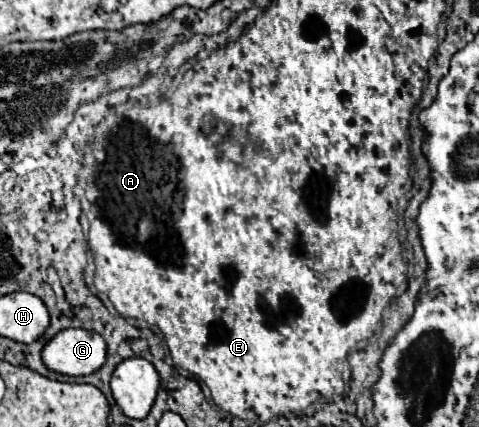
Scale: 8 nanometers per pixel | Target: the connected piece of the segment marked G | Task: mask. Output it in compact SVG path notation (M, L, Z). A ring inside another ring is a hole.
M66 328L56 334L42 350L44 364L66 376L86 376L106 362L106 342L94 330Z

